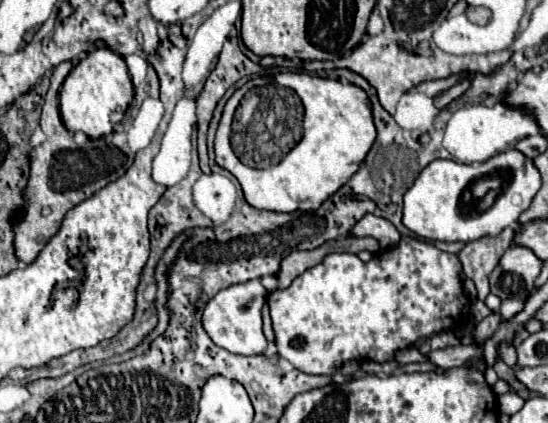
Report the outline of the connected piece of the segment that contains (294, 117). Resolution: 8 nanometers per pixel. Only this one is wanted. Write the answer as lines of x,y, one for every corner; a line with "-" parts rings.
286,72
254,76
230,96
216,130
214,150
216,164
238,178
250,206
306,212
316,210
356,172
374,140
376,128
362,88

